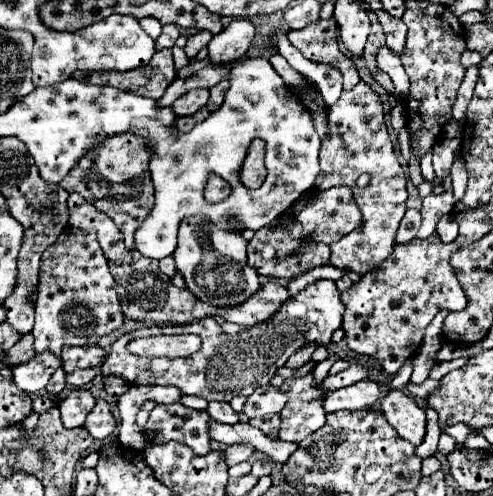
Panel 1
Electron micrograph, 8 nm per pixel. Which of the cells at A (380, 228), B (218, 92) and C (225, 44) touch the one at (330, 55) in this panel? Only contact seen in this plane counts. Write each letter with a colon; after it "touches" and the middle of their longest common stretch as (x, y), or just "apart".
A: touches (353, 86)
B: apart
C: apart

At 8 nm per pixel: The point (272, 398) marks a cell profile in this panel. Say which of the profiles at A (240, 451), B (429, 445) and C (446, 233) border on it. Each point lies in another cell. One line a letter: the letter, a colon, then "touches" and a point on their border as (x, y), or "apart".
A: apart
B: apart
C: apart

